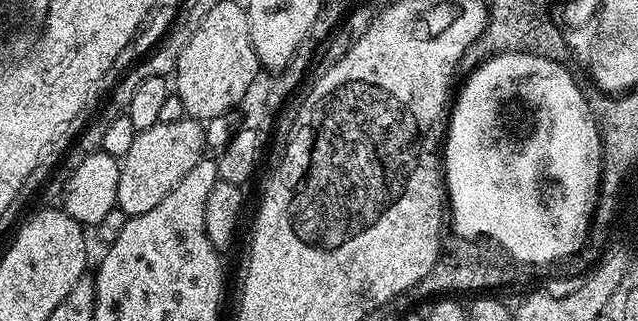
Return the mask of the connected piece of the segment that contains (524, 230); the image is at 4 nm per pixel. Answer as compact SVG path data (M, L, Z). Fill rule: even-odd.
M519 51L493 55L485 63L479 64L470 72L463 92L453 103L449 115L449 126L445 131L445 195L450 199L499 199L499 229L489 231L485 236L502 239L507 247L515 250L522 259L540 260L551 259L558 264L570 255L575 255L589 239L591 221L595 214L595 204L601 194L603 177L603 142L599 136L599 125L594 111L589 109L586 98L580 87L580 80L575 80L567 72L568 68L562 63L554 63L545 57L523 55Z

